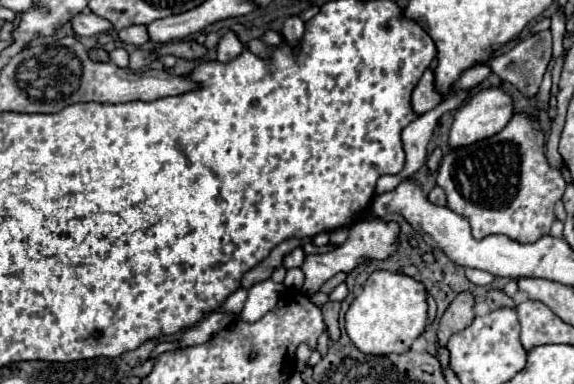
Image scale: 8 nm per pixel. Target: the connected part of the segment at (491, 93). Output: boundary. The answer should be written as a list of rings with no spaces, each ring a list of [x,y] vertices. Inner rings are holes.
[[[491,86],[473,94],[469,102],[455,112],[449,132],[449,150],[491,138],[507,126],[511,116],[513,102],[501,88]]]

